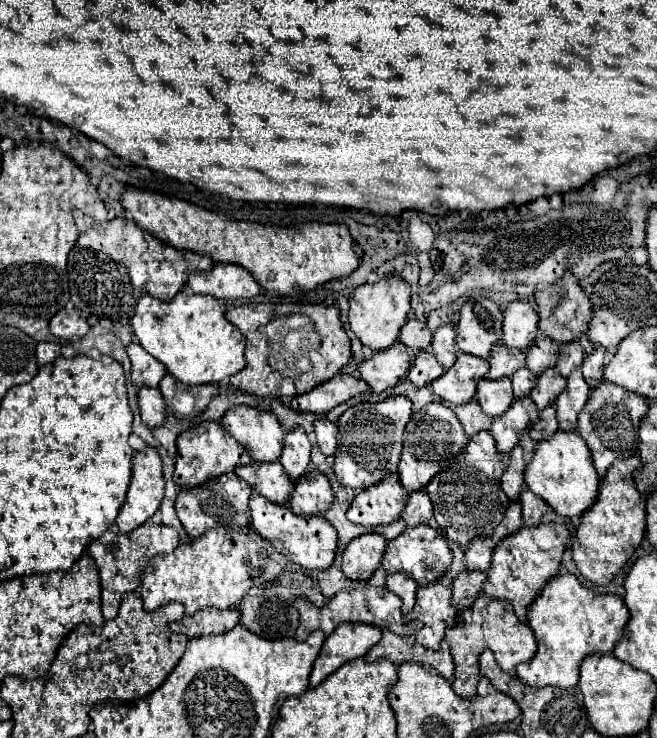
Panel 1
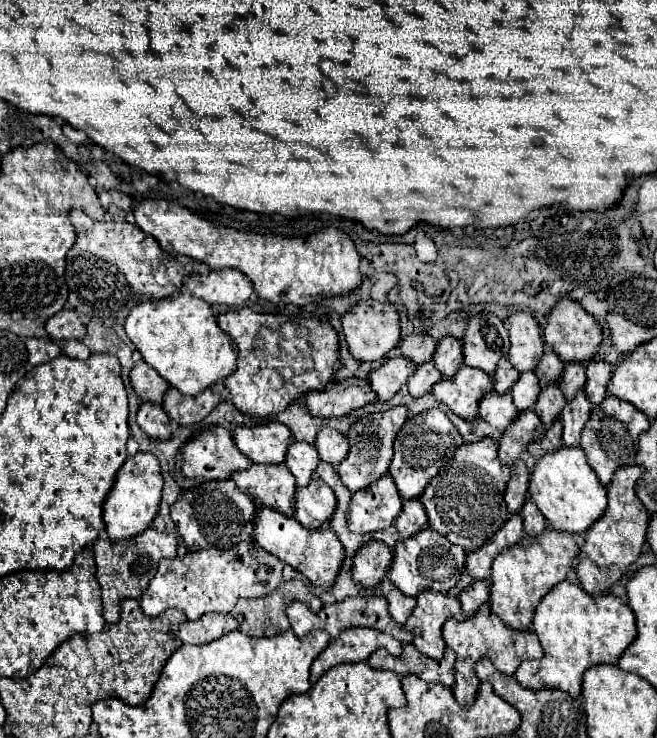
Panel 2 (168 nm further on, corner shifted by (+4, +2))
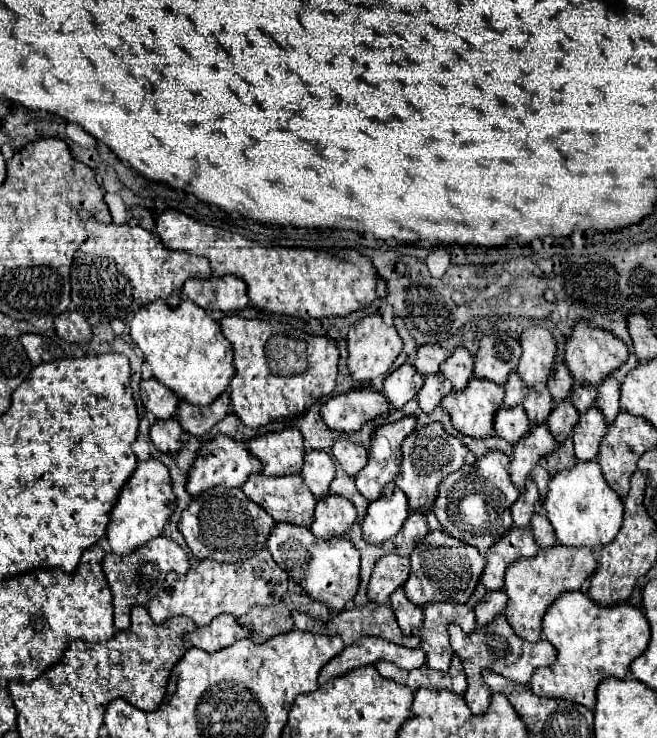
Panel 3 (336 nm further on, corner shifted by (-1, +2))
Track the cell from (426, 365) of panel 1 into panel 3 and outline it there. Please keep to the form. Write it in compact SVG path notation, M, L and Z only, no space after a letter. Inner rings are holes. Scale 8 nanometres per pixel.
M429 375L425 377L425 383L421 387L421 391L417 393L417 401L423 413L431 413L445 395L449 395L453 391L451 383L447 379L443 379L443 375Z

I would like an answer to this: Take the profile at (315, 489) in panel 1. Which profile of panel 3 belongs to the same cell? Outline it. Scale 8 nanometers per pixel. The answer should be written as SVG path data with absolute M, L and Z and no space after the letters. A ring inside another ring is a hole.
M327 495L325 499L317 501L315 521L313 521L311 531L319 539L343 537L349 533L355 519L357 519L357 511L353 503L349 503L349 499Z

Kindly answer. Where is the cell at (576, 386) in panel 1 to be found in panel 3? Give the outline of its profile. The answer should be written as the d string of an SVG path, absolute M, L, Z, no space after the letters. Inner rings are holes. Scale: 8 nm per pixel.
M591 407L585 415L579 417L577 429L573 431L577 459L593 461L599 453L599 445L601 445L605 433L607 433L607 423L605 423L601 411L597 411L597 407Z

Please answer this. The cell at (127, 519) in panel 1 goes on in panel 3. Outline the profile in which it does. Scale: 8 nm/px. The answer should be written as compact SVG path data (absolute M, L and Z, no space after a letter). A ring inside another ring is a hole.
M157 459L139 461L135 473L125 483L119 501L111 511L111 521L107 525L107 539L111 551L117 555L129 555L147 541L163 535L163 527L167 525L171 513L177 507L177 499L171 489L171 479L167 467Z

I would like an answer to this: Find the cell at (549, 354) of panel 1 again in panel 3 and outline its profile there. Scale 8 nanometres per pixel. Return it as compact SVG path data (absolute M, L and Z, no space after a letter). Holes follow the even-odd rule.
M557 363L553 367L553 375L549 377L549 391L551 391L551 397L555 403L561 403L565 399L571 397L571 391L573 391L573 377L569 373L569 369L563 365L563 363Z

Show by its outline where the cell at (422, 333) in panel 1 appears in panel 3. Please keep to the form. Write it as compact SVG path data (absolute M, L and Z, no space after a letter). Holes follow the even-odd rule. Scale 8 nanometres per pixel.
M423 345L417 349L417 359L415 359L415 369L421 375L437 375L439 365L449 357L445 349L439 345Z

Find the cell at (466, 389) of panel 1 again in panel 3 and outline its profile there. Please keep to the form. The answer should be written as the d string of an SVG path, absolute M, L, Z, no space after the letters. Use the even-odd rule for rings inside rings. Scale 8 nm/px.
M471 379L465 391L453 391L441 401L441 409L451 415L453 427L461 435L475 439L493 435L493 417L503 407L505 391L485 379Z

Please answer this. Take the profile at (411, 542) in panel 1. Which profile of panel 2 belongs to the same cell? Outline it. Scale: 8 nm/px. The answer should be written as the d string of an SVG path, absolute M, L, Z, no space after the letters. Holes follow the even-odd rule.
M426 527L426 529L418 531L416 535L396 543L394 559L392 559L392 565L386 573L386 577L400 591L404 591L406 595L412 595L412 597L426 589L432 589L438 593L448 593L460 581L460 571L464 569L464 559L466 559L466 553L462 551L462 547L448 543L448 539L444 539L444 535Z

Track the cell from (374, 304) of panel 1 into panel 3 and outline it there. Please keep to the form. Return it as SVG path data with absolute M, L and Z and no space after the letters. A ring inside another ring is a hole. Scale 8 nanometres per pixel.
M371 315L371 317L363 317L361 321L357 321L353 325L353 329L349 329L347 333L347 349L349 349L349 359L347 359L347 367L349 367L349 375L353 381L367 385L369 381L373 381L379 375L387 375L389 367L393 365L393 361L399 357L401 353L401 339L397 335L397 329L393 325L387 325L379 315Z

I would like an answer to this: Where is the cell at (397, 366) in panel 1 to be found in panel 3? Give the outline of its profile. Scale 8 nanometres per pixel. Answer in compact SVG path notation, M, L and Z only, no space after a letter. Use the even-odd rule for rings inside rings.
M405 363L391 375L387 375L383 395L395 409L401 409L407 401L411 401L417 395L421 387L423 387L423 375L417 373L413 365Z

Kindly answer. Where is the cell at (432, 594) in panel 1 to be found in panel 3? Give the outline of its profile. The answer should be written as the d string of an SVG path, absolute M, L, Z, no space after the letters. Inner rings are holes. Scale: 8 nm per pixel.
M431 603L423 611L425 623L419 631L419 637L421 649L427 653L427 667L447 671L453 657L447 625L457 623L459 627L477 627L475 613L469 605L459 603Z

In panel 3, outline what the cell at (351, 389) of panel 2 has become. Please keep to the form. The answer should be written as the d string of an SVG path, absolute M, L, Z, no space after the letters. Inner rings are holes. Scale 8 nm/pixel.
M355 389L337 397L331 397L321 405L321 417L333 431L353 433L365 423L389 413L389 401L385 395L371 389Z

